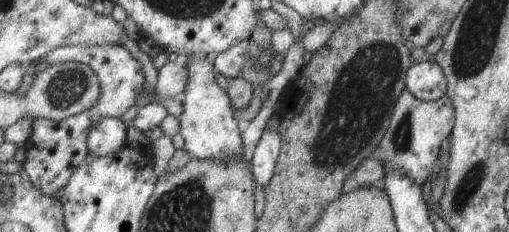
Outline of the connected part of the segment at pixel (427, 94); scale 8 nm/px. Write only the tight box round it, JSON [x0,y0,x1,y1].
[404,56,446,101]

